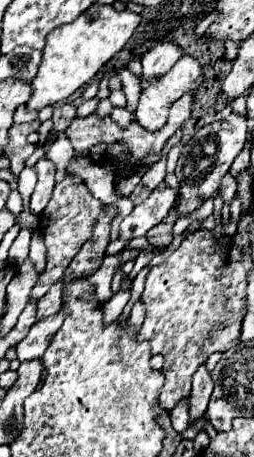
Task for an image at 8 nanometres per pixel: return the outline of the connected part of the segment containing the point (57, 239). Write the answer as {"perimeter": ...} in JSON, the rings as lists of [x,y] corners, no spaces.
{"perimeter":[[[68,175],[64,181],[60,181],[56,185],[48,207],[44,209],[44,213],[40,217],[40,231],[42,231],[48,255],[46,255],[46,267],[44,267],[42,275],[38,277],[38,283],[34,285],[34,289],[30,293],[32,301],[42,299],[48,293],[50,285],[62,277],[64,269],[70,265],[74,255],[90,239],[90,233],[94,229],[94,221],[96,221],[98,213],[102,213],[102,209],[104,209],[104,203],[98,201],[96,197],[92,197],[92,193],[88,191],[86,183],[80,177]]]}

